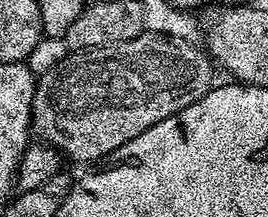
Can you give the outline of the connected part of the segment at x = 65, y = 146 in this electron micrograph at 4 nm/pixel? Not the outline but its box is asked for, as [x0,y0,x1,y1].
[31,32,216,161]

